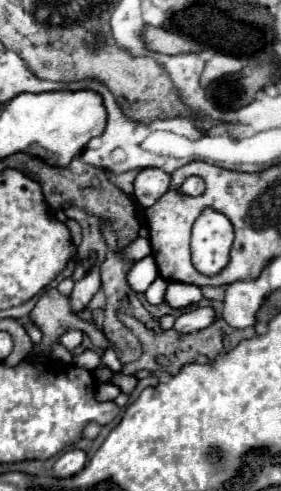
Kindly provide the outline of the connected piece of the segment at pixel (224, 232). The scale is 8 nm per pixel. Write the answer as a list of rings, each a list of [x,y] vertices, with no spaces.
[[[206,208],[192,228],[192,264],[198,272],[212,276],[228,264],[234,230],[228,218],[212,208]]]

